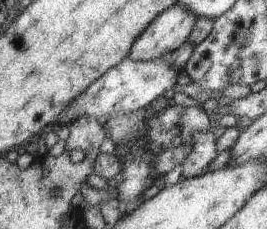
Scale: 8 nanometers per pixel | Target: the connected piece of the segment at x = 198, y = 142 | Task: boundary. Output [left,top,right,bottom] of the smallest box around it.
[182,131,219,179]

